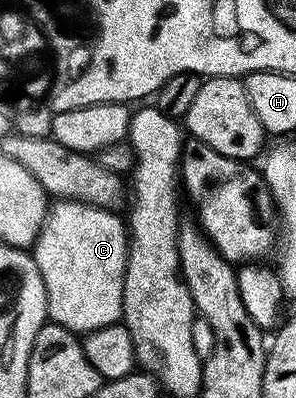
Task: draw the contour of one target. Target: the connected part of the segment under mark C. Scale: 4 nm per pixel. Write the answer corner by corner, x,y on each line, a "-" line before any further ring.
60,200
49,209
40,237
34,243
38,272
42,272
48,293
48,317
57,326
73,332
87,332
117,325
124,312
124,270
128,266
129,232
123,217
86,202

